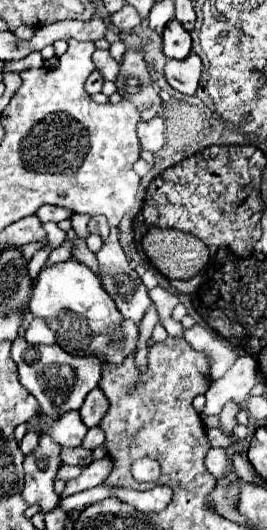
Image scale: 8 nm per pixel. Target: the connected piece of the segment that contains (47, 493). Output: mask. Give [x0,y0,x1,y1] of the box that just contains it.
[24,435,60,513]

